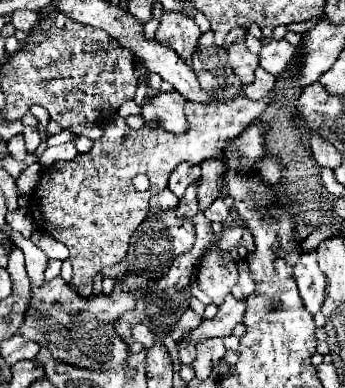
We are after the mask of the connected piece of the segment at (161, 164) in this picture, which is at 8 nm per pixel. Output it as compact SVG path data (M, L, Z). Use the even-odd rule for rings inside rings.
M275 91L259 101L241 95L215 105L187 101L187 131L179 135L157 131L149 125L131 129L125 119L117 115L103 127L103 137L95 139L91 151L77 153L73 161L57 161L43 169L31 195L31 213L41 231L69 249L69 261L73 265L71 285L79 289L79 295L91 295L93 279L101 267L125 259L129 239L149 211L149 197L167 187L171 171L183 161L199 165L205 159L219 157L227 141L237 137L251 121L259 119L273 97ZM139 173L149 177L149 191L141 193L135 189L133 177Z

